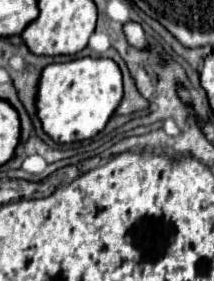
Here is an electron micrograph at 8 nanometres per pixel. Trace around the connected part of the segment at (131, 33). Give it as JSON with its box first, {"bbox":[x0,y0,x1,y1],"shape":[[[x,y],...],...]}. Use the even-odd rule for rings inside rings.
{"bbox":[123,21,147,49],"shape":[[[129,21],[129,23],[125,23],[125,25],[123,25],[123,31],[125,31],[125,35],[127,35],[127,41],[129,41],[133,47],[139,47],[139,49],[147,47],[145,31],[141,29],[141,25],[139,25],[139,23]]]}

